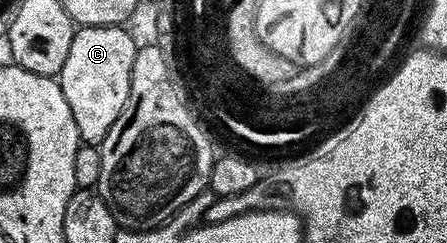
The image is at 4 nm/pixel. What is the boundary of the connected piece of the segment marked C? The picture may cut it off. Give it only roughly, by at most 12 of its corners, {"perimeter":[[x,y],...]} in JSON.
{"perimeter":[[80,26],[57,82],[84,144],[129,97],[126,26]]}

